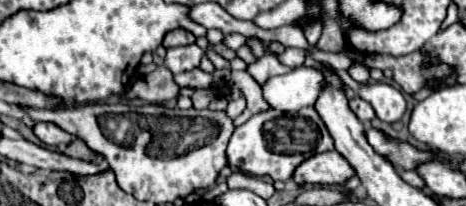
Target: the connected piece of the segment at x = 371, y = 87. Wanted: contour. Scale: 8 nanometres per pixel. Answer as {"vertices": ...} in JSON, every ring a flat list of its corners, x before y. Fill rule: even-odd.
{"vertices":[[345,70,337,72,345,86,349,86,351,90,355,90,355,94,359,98,363,98,365,102,369,102,377,114,379,120,383,122,397,122,403,114,405,114,405,98,401,94,401,90,397,90,395,86,387,84,387,82,355,82]]}

